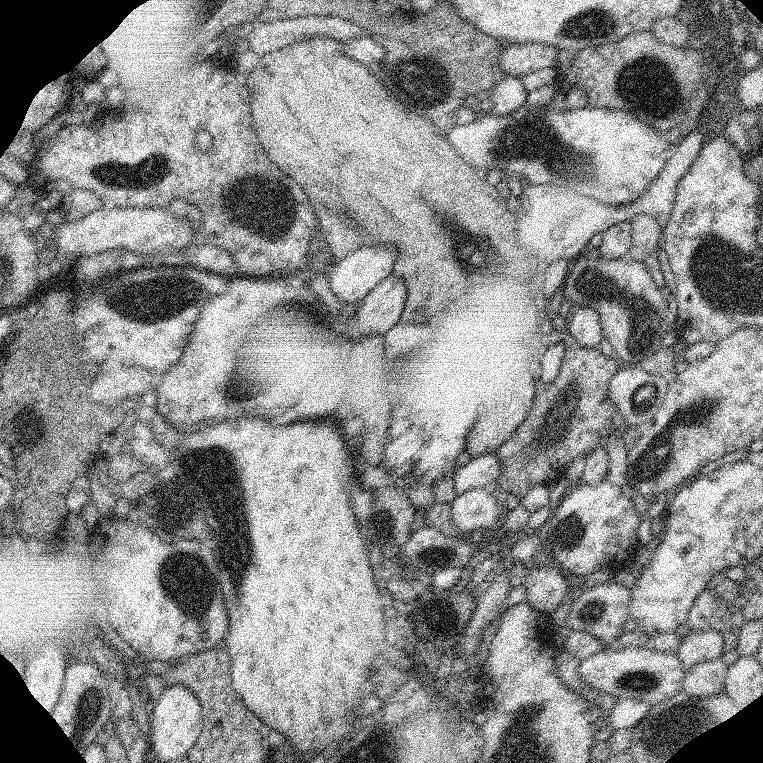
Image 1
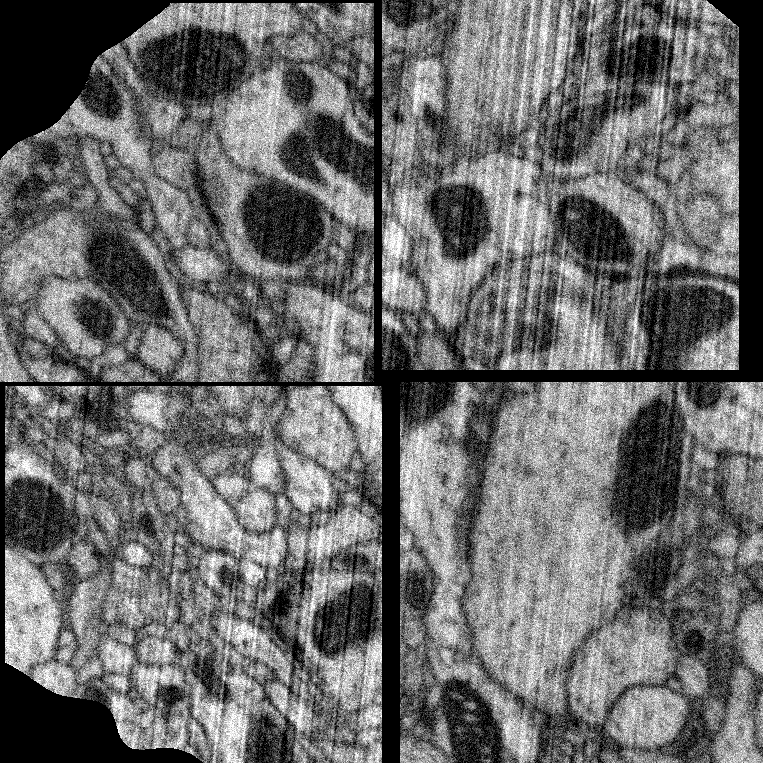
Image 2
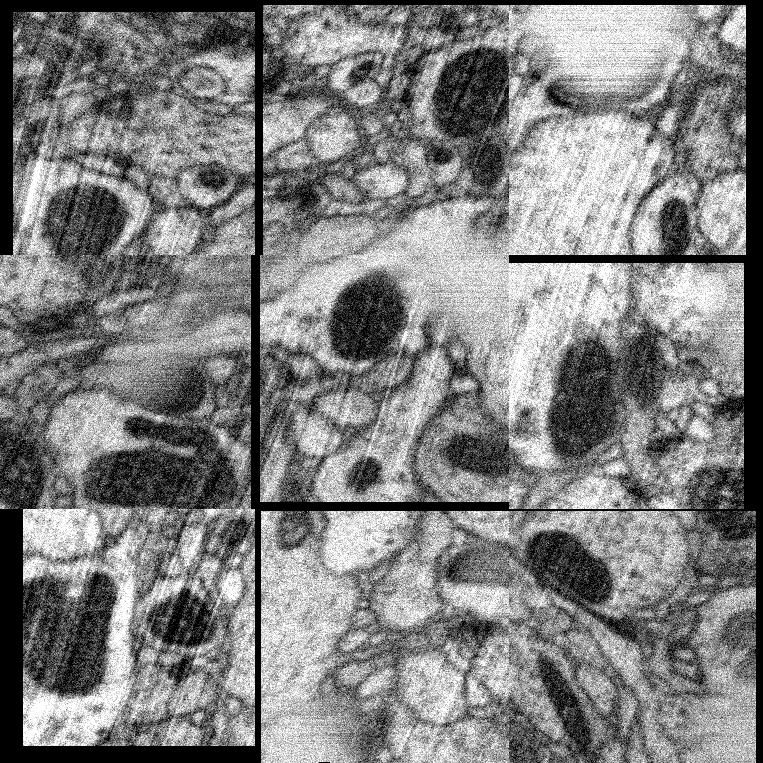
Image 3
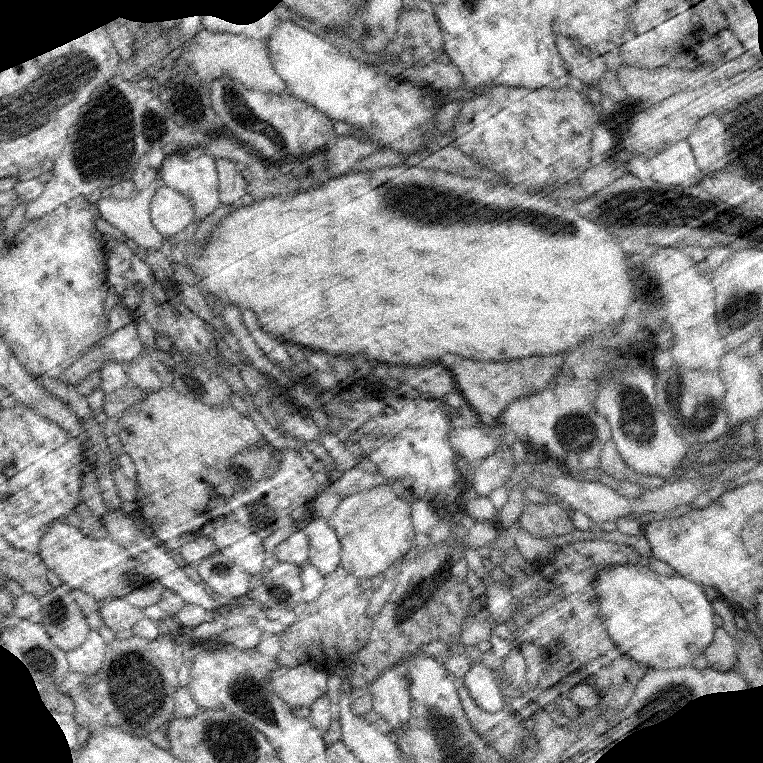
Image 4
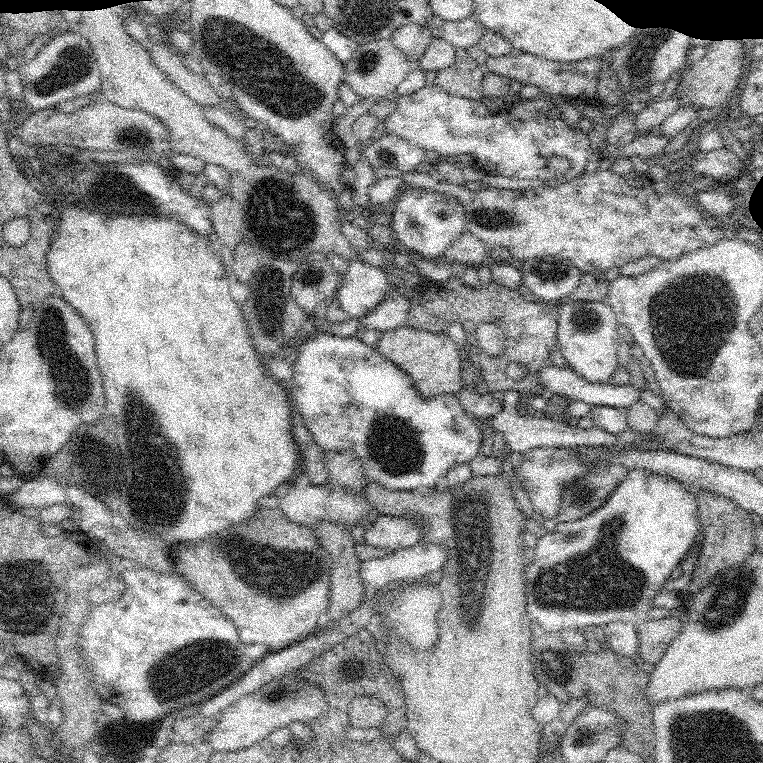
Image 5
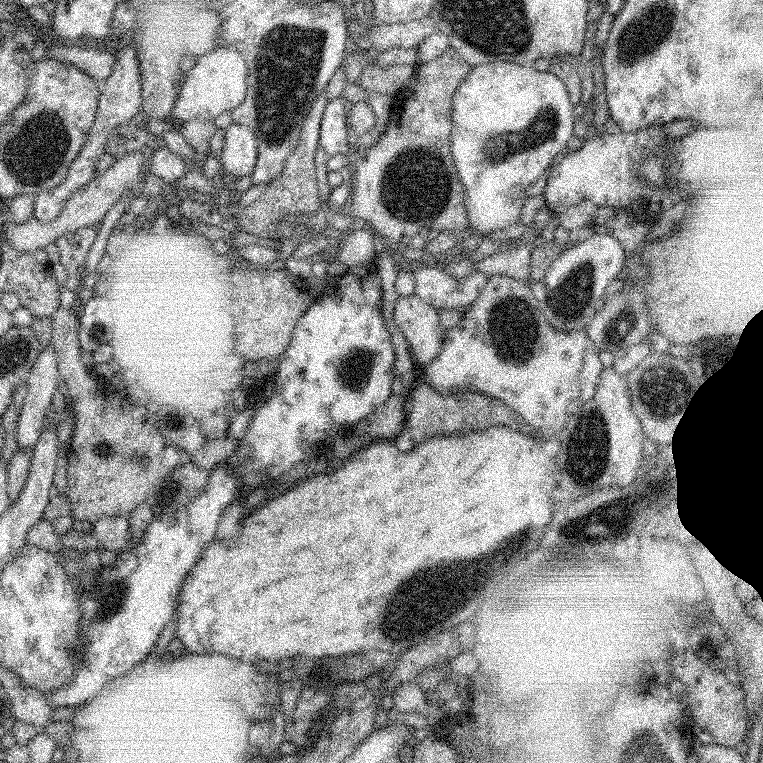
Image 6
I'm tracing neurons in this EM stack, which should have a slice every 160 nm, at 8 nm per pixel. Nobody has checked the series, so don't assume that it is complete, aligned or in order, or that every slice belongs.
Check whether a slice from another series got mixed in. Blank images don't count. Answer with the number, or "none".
none

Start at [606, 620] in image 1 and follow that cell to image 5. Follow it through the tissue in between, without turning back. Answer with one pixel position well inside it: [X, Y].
[389, 151]

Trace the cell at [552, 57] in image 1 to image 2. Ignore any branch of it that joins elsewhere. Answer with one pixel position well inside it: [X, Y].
[302, 47]

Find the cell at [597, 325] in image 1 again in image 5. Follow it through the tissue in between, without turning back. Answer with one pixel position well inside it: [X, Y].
[563, 384]

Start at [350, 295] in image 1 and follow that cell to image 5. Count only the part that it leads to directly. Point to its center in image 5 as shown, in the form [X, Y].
[416, 561]

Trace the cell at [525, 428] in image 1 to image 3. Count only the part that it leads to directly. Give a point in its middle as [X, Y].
[239, 244]

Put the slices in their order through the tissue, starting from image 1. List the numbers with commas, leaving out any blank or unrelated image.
1, 5, 3, 2, 6, 4

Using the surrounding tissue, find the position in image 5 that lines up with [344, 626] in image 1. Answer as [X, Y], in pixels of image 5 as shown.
[179, 254]

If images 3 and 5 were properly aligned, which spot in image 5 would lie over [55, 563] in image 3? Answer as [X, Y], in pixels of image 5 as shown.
[722, 686]

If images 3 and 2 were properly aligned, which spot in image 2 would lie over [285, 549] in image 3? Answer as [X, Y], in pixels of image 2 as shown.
[442, 152]

